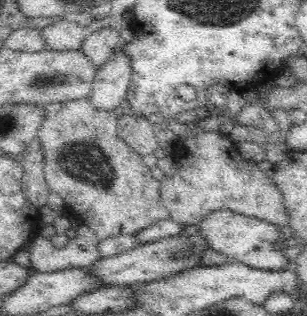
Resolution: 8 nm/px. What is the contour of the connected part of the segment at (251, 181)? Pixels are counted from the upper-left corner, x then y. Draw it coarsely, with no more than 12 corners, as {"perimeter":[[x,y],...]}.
{"perimeter":[[219,132],[178,138],[159,182],[169,219],[209,212],[287,225],[282,195]]}

